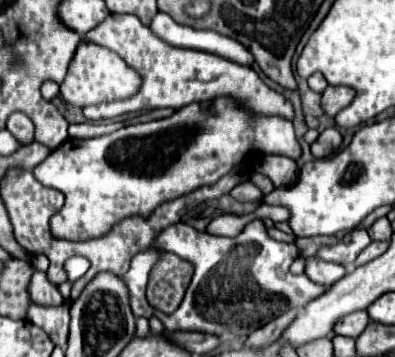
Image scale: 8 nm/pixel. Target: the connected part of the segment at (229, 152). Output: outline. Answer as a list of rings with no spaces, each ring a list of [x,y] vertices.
[[[215,99],[209,103],[191,103],[167,119],[129,125],[103,137],[67,139],[33,169],[33,175],[41,181],[41,185],[59,189],[65,195],[65,207],[49,221],[53,237],[65,241],[87,241],[103,237],[125,217],[147,217],[159,203],[217,183],[227,169],[233,169],[239,161],[243,161],[249,151],[263,155],[285,155],[295,161],[301,157],[301,145],[295,137],[291,121],[281,117],[253,117],[247,111],[237,109],[233,99]]]

